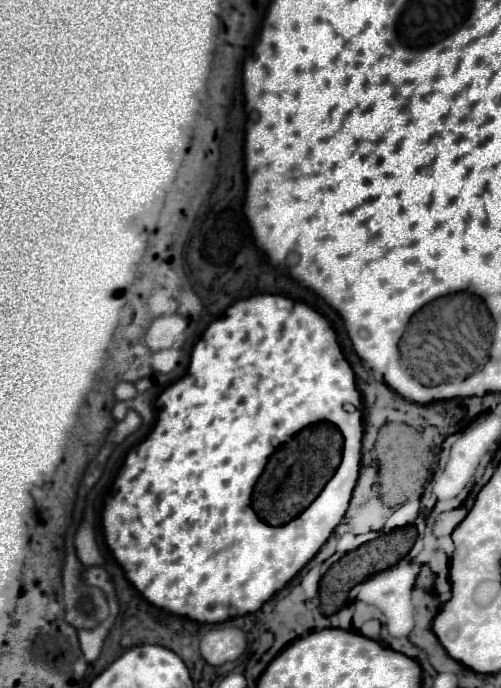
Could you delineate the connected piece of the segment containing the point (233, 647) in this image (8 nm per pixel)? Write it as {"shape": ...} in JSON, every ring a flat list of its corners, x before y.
{"shape":[[223,626,213,628,201,638,201,654,211,666,221,666,229,660,237,660,247,648,247,636,241,628]]}

